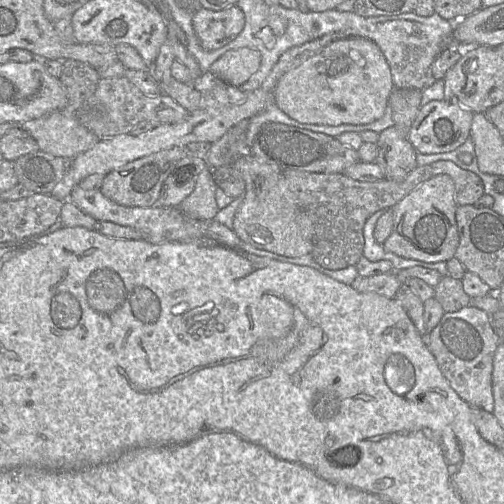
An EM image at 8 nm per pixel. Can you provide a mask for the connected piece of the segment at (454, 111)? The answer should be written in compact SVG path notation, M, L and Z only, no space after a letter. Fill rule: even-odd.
M430 101L421 106L407 134L407 139L417 153L437 154L453 151L470 137L473 115L473 112L456 101Z

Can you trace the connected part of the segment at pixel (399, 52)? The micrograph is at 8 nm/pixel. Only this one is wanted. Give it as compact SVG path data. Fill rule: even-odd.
M390 19L378 23L368 33L368 39L375 42L382 51L389 65L394 87L400 89L424 89L426 73L443 50L443 35L438 29L410 20Z

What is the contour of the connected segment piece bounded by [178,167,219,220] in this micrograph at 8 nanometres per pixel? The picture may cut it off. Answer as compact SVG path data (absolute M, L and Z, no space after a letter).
M207 167L198 176L192 193L178 207L189 218L196 220L213 219L219 208L215 194L217 185L213 178L212 169Z

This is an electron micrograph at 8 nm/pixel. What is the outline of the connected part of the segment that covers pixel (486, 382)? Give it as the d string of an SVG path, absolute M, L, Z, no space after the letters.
M472 305L457 312L444 313L437 326L424 338L443 376L454 391L472 407L492 412L493 356L501 340L490 324L490 315Z

